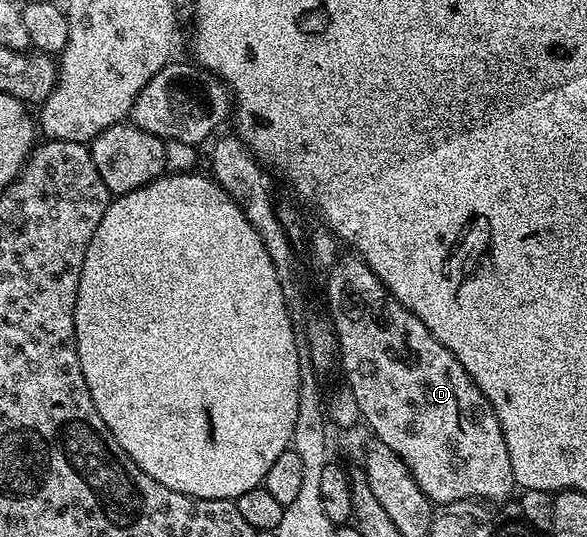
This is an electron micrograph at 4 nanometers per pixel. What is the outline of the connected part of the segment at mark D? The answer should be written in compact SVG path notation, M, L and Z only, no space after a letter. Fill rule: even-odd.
M348 252L345 258L344 255L337 257L336 261L331 263L326 277L328 277L329 306L326 314L331 319L332 326L336 332L336 340L339 346L338 366L339 369L344 369L344 378L348 381L345 382L347 389L352 391L354 400L360 409L361 419L408 466L427 498L431 499L433 503L443 504L446 502L463 502L465 500L487 500L489 503L492 503L500 502L503 498L510 497L512 490L515 491L517 489L517 484L516 477L513 476L510 468L510 452L506 452L506 440L502 436L500 421L494 412L494 408L486 400L486 396L473 384L472 377L466 372L466 368L462 368L462 364L458 364L458 360L445 346L438 344L438 340L434 340L434 336L426 328L426 324L422 324L422 320L418 320L418 316L411 314L384 287L382 280L378 280L375 272L355 253Z

